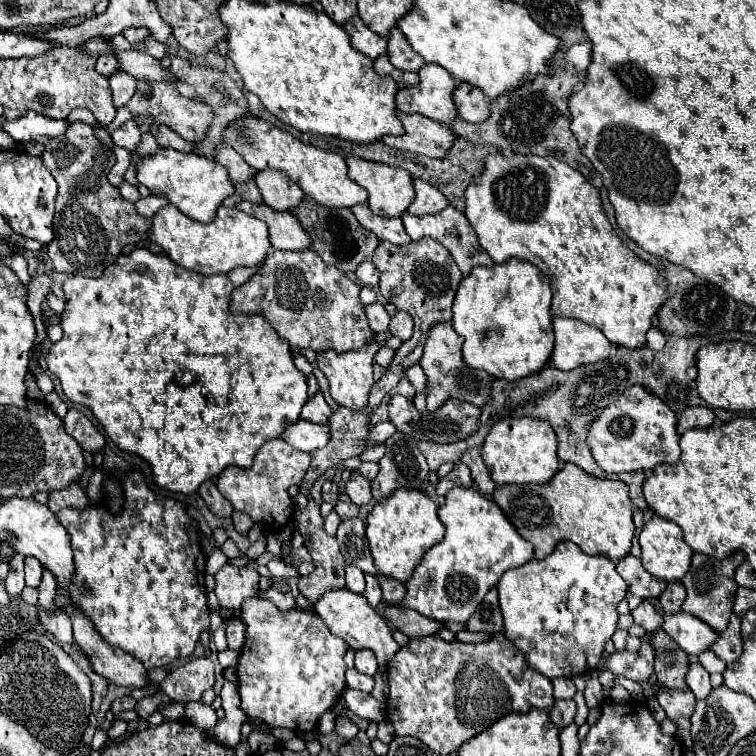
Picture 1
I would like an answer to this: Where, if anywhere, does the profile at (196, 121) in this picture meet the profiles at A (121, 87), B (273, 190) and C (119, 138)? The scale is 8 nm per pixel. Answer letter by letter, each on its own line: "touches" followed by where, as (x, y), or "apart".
A: touches (128, 101)
B: apart
C: touches (119, 125)

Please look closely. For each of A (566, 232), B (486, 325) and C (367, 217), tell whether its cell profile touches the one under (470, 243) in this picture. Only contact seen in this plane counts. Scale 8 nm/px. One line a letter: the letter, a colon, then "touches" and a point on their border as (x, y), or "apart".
A: touches (478, 238)
B: touches (477, 266)
C: touches (404, 229)

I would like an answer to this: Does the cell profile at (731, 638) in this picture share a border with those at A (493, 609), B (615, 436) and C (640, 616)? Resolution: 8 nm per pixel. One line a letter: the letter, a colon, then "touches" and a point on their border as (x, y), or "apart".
A: apart
B: apart
C: apart

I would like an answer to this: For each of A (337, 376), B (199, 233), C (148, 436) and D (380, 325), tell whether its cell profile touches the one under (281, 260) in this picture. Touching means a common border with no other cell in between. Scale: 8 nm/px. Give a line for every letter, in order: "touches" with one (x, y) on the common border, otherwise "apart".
A: touches (342, 352)
B: touches (265, 258)
C: touches (261, 317)
D: touches (368, 320)

